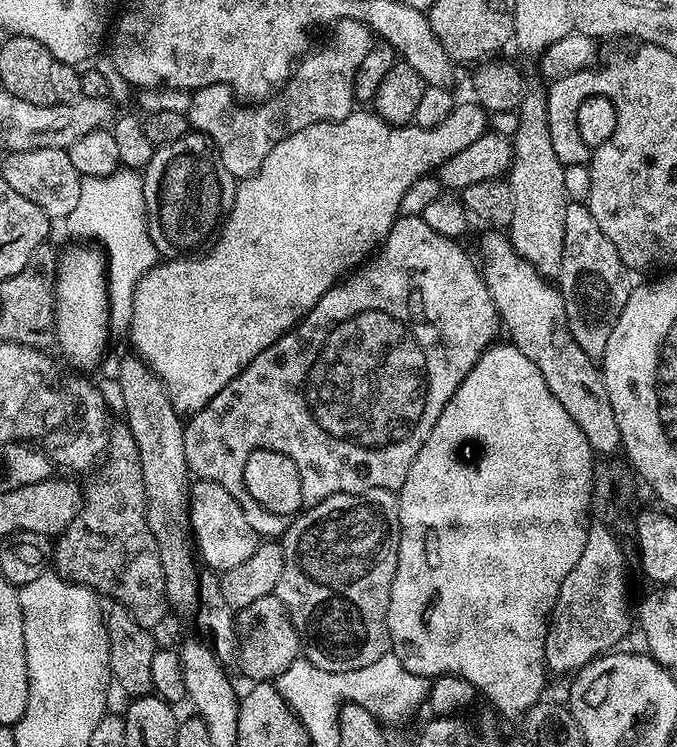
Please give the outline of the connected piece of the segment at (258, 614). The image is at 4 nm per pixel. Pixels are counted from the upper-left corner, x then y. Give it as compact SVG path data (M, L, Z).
M275 594L258 598L236 612L238 665L252 682L272 682L301 655L300 639L290 614Z

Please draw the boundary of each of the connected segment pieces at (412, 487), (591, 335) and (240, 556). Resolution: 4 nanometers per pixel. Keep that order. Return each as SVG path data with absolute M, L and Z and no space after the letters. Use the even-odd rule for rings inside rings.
M497 342L491 348L485 350L482 356L478 358L478 362L470 370L470 374L466 374L462 386L458 386L458 390L452 395L450 402L446 402L442 414L438 414L438 422L434 422L434 430L430 430L426 442L422 442L422 450L418 450L418 458L414 458L414 466L410 466L410 474L406 474L406 482L398 490L400 502L400 545L398 546L398 566L396 567L394 582L390 590L388 639L390 641L390 651L400 659L402 666L406 666L406 670L410 670L410 674L418 674L419 676L429 678L438 676L461 676L466 678L466 682L474 685L477 693L483 699L485 696L493 704L489 705L501 717L515 716L515 718L520 718L532 706L542 700L542 697L545 695L543 694L544 676L546 677L544 647L546 646L546 634L548 633L548 622L552 614L552 608L556 605L556 599L560 593L562 582L566 582L566 574L570 574L570 570L574 570L575 564L578 563L578 558L582 558L582 550L586 550L586 542L588 541L588 529L590 527L588 512L590 516L590 509L594 504L594 463L592 464L592 459L594 459L594 453L590 442L586 442L586 434L582 434L582 430L578 430L578 422L574 422L574 418L570 418L570 414L566 412L566 406L562 406L562 402L558 402L558 398L554 398L554 394L550 394L550 386L546 386L546 378L542 378L542 370L538 370L538 366L534 366L534 362L530 362L530 358L526 358L526 354L522 354L510 342Z
M570 202L566 206L566 236L562 246L562 270L558 277L560 296L566 306L566 318L574 342L582 346L587 356L603 357L606 342L626 306L634 287L633 273L618 258L614 242L598 230L594 214L587 203Z
M197 479L191 485L188 494L188 523L195 551L201 561L204 559L212 567L209 569L213 573L223 574L234 570L234 566L242 566L242 562L254 554L258 543L254 526L246 522L246 514L230 490L218 486L218 482Z

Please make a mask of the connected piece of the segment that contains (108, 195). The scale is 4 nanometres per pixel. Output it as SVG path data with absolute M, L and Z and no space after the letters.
M120 166L108 176L85 176L81 182L78 206L62 220L62 226L81 241L91 241L99 245L106 257L108 277L108 323L113 341L120 340L129 333L132 326L132 299L140 279L158 262L158 253L148 233L148 211L144 201L144 177L137 169Z

